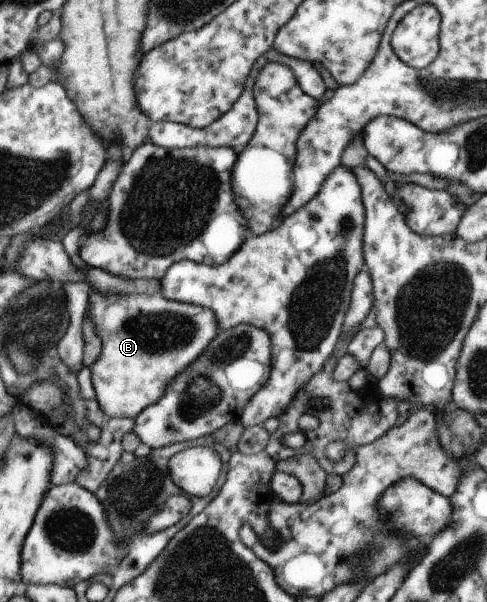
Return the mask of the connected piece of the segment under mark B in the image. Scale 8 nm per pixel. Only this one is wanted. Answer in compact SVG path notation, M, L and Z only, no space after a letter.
M88 292L88 318L92 322L94 339L97 342L96 357L92 364L91 381L95 400L100 411L110 418L134 419L136 414L160 400L164 388L176 374L180 374L186 366L190 366L200 352L208 346L208 342L216 336L218 326L212 310L164 300L161 294L124 294L124 296L104 296L100 292Z

